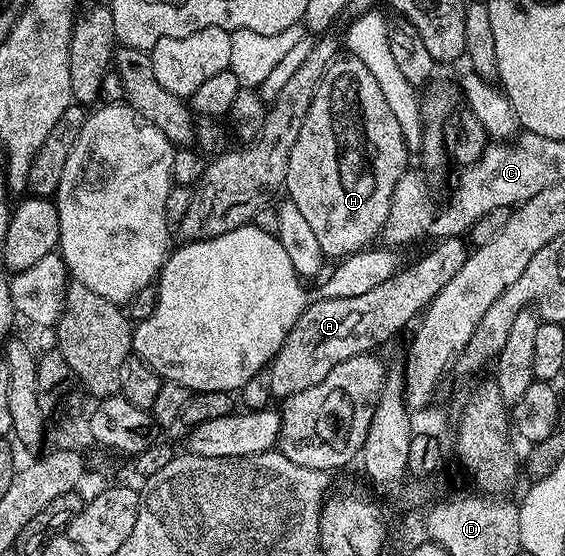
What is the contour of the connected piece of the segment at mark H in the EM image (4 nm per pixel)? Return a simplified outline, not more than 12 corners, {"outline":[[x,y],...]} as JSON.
{"outline":[[336,57],[286,197],[324,259],[382,235],[409,155],[373,72]]}

